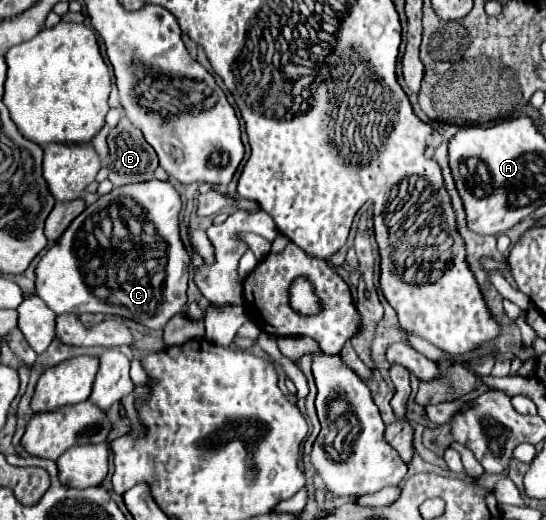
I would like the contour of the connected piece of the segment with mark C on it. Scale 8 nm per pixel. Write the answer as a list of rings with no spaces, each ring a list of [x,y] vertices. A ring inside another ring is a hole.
[[[158,179],[116,187],[108,195],[102,195],[68,225],[60,239],[40,259],[36,267],[36,295],[56,315],[108,313],[142,323],[152,331],[164,329],[168,319],[180,313],[186,303],[190,257],[178,231],[180,207],[182,203],[178,191],[168,181],[164,183]]]

